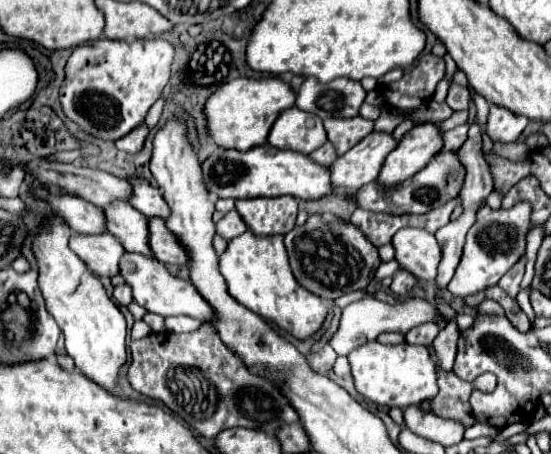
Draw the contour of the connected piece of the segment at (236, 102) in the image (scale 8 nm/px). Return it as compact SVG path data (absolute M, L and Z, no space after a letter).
M265 76L259 80L253 78L237 78L229 84L223 84L209 96L209 102L203 106L203 114L207 118L207 134L219 148L233 148L239 152L247 152L249 148L261 146L267 142L267 134L277 120L279 112L287 110L295 104L295 92L281 78Z

